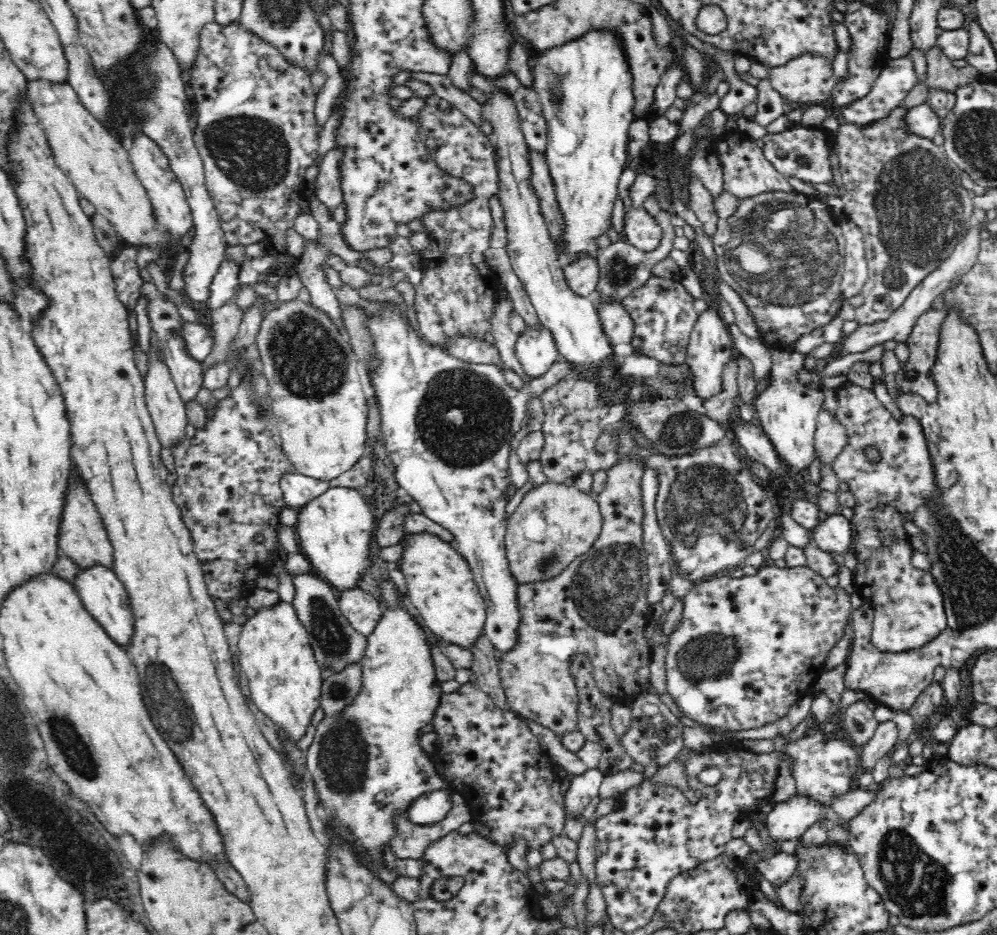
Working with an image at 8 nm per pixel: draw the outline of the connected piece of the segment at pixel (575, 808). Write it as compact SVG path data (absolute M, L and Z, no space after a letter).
M588 769L584 774L573 775L564 797L565 824L581 822L584 808L590 804L594 796L599 796L598 790L602 782L603 772L598 769Z

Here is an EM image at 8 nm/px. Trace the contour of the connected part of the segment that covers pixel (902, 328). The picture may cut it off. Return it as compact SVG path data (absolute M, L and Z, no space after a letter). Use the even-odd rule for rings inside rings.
M979 224L978 229L972 229L964 233L959 243L954 247L954 250L952 250L942 262L939 262L938 266L930 271L930 274L928 274L924 280L920 280L920 282L910 290L910 294L906 296L904 302L902 302L887 319L884 319L880 323L873 324L872 327L861 324L852 334L846 336L843 349L839 356L844 353L864 352L868 350L870 346L880 345L890 340L894 340L898 344L904 342L909 336L908 334L910 334L911 328L916 324L918 317L930 309L932 302L934 302L948 286L955 284L963 274L970 272L970 269L974 266L974 262L978 260L976 256L978 256L978 248L981 241L979 236L981 230Z

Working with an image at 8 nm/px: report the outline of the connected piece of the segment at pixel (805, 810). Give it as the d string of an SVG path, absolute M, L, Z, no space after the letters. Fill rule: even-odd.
M794 795L790 800L775 803L767 815L766 829L773 842L797 841L804 832L823 818L832 826L838 825L844 830L850 830L850 824L839 817L833 808L824 808L806 796Z

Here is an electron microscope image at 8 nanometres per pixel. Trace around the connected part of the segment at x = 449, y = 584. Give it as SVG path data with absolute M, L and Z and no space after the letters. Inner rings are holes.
M426 533L412 535L406 556L401 559L401 571L405 575L408 585L406 598L412 602L414 607L420 611L426 626L437 636L440 636L450 646L462 647L465 649L476 646L478 639L483 634L486 622L486 608L483 596L475 582L469 564L458 552L454 551L450 543L439 540L438 537Z

